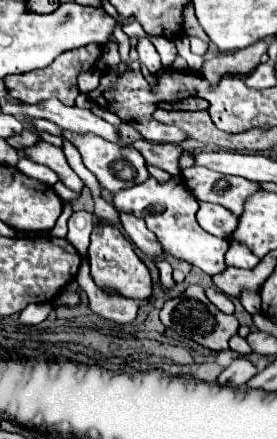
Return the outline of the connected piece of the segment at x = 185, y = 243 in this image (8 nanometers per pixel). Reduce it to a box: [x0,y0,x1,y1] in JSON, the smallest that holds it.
[114,177,228,277]

